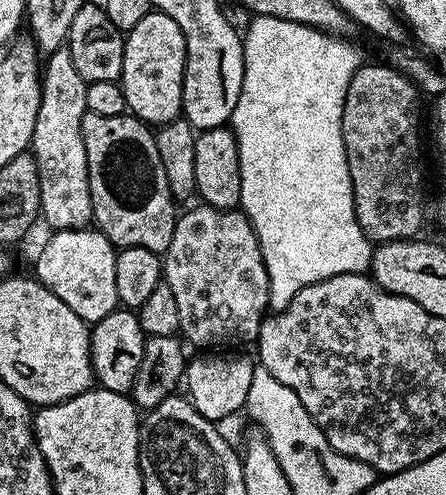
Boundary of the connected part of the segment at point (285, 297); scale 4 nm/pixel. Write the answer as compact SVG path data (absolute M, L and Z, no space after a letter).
M255 16L253 20L254 22L251 23L250 30L248 30L247 33L244 33L244 40L242 42L242 54L246 60L244 63L244 83L242 84L242 90L240 91L240 99L232 111L228 125L229 128L234 130L236 143L238 144L238 150L240 151L240 195L242 196L240 209L241 212L246 214L246 217L252 223L252 227L258 236L260 251L264 255L264 263L266 264L266 270L268 271L268 279L270 280L269 308L277 311L280 309L286 309L288 307L288 303L292 303L294 296L297 295L304 287L308 287L312 283L320 283L324 279L335 277L336 275L344 275L345 273L366 273L367 270L369 270L370 260L374 254L375 246L368 238L366 238L364 231L360 227L360 223L356 219L356 207L354 206L354 196L352 195L352 179L348 175L348 159L346 158L346 152L344 151L344 135L342 134L342 116L344 115L344 99L346 98L346 92L348 91L348 83L352 83L352 75L356 75L358 68L364 64L364 57L362 57L361 51L358 50L352 42L346 41L350 39L347 39L345 36L335 35L333 33L324 33L320 29L313 29L308 25L301 25L300 23L292 23L288 19Z

